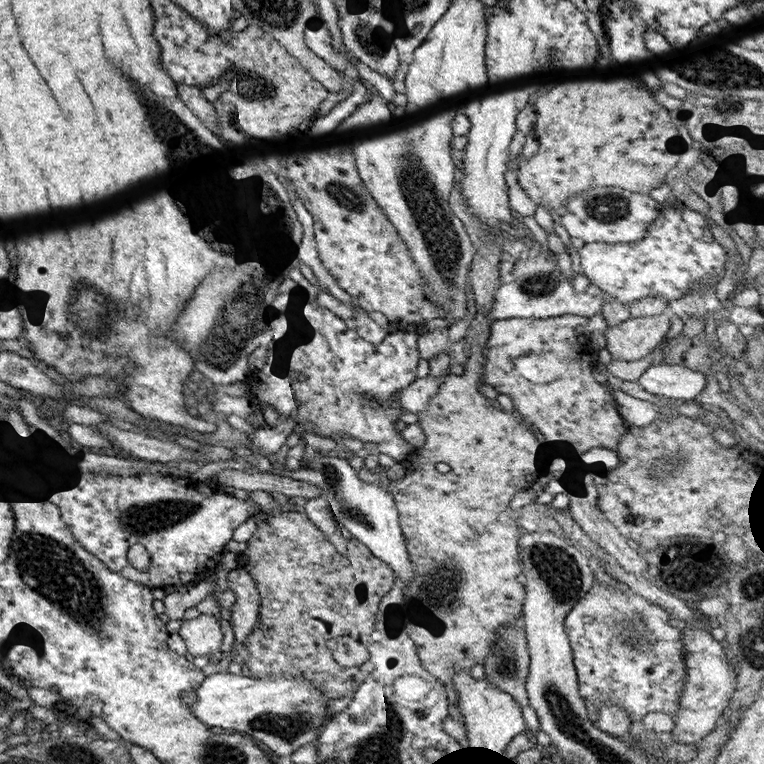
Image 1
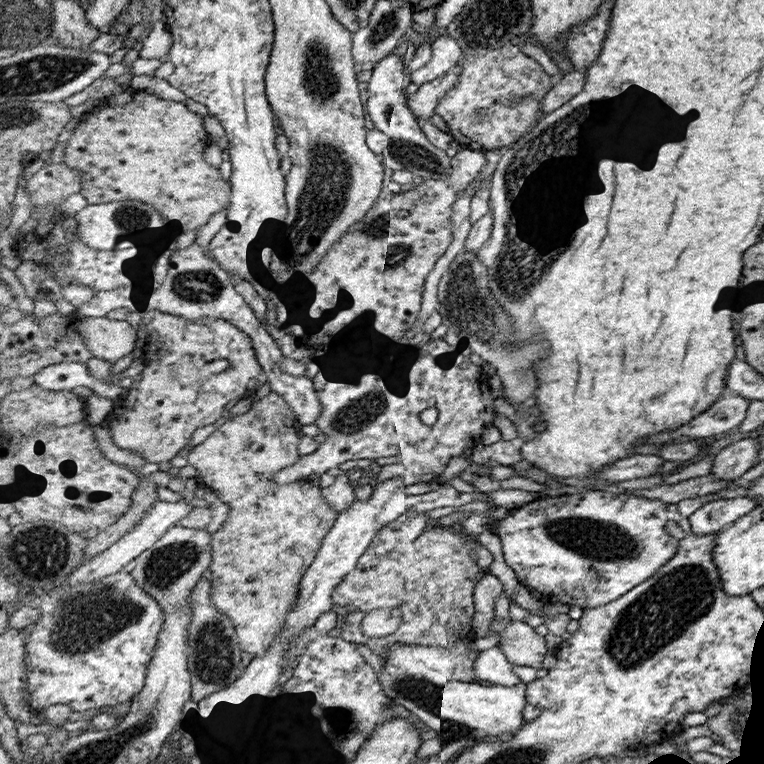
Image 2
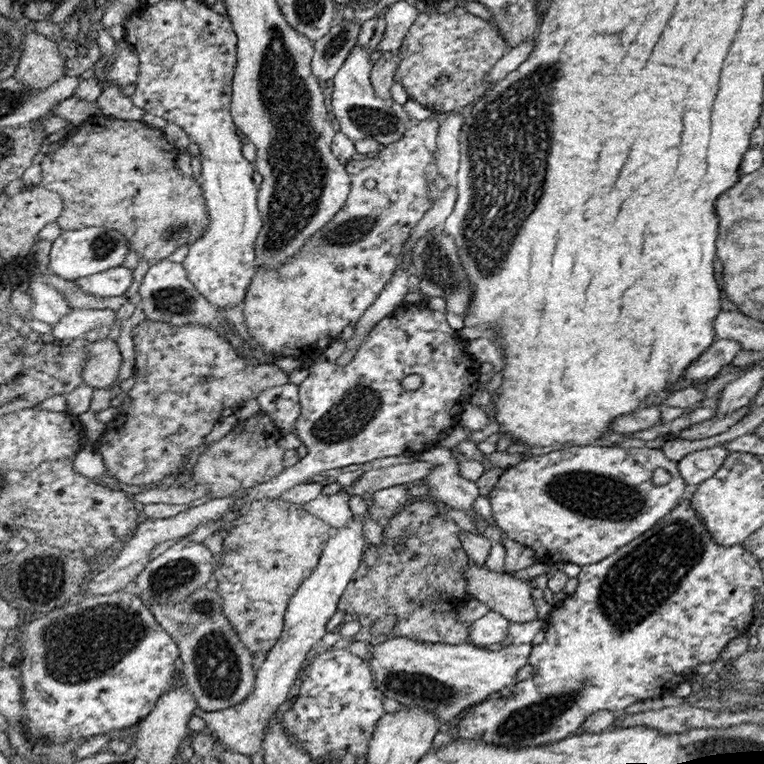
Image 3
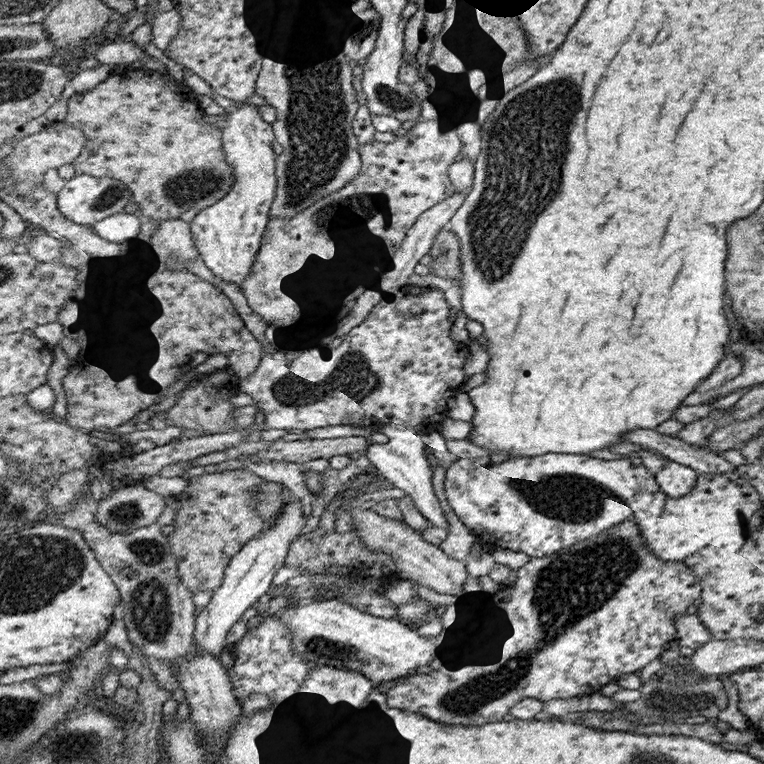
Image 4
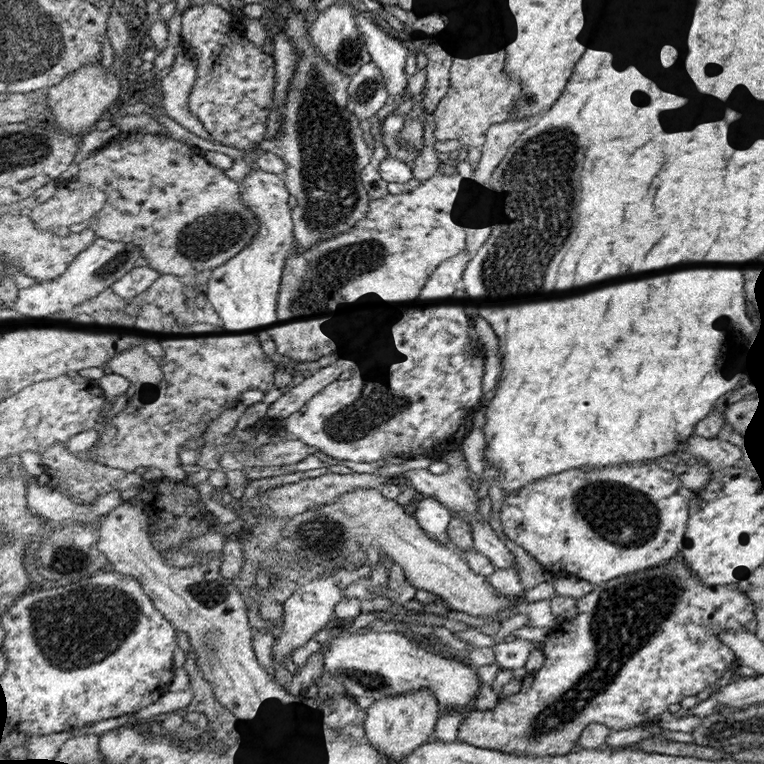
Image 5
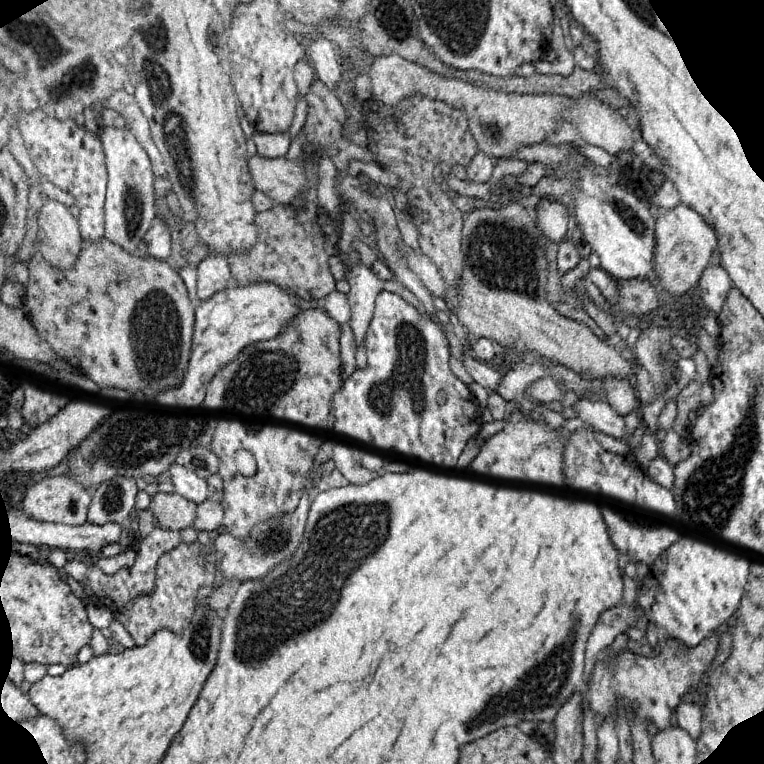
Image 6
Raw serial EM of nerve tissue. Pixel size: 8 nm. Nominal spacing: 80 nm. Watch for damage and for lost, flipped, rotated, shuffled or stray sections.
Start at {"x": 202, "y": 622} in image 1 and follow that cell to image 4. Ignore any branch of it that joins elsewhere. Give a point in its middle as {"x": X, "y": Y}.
{"x": 416, "y": 560}

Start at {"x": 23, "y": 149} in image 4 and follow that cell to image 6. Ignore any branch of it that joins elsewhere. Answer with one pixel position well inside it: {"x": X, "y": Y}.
{"x": 60, "y": 239}

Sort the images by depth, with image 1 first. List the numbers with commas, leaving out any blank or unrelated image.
1, 2, 3, 4, 5, 6

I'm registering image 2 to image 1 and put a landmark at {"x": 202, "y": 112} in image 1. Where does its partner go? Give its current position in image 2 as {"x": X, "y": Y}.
{"x": 567, "y": 93}

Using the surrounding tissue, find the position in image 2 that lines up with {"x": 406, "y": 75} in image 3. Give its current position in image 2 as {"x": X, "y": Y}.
{"x": 445, "y": 108}

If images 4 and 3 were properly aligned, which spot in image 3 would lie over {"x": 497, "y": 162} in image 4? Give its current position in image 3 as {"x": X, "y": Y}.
{"x": 479, "y": 168}

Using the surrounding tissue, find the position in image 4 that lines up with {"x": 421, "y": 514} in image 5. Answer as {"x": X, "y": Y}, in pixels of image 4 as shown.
{"x": 367, "y": 482}

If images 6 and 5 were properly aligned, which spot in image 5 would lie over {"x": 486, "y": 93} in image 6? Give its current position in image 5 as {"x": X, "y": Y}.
{"x": 175, "y": 608}

